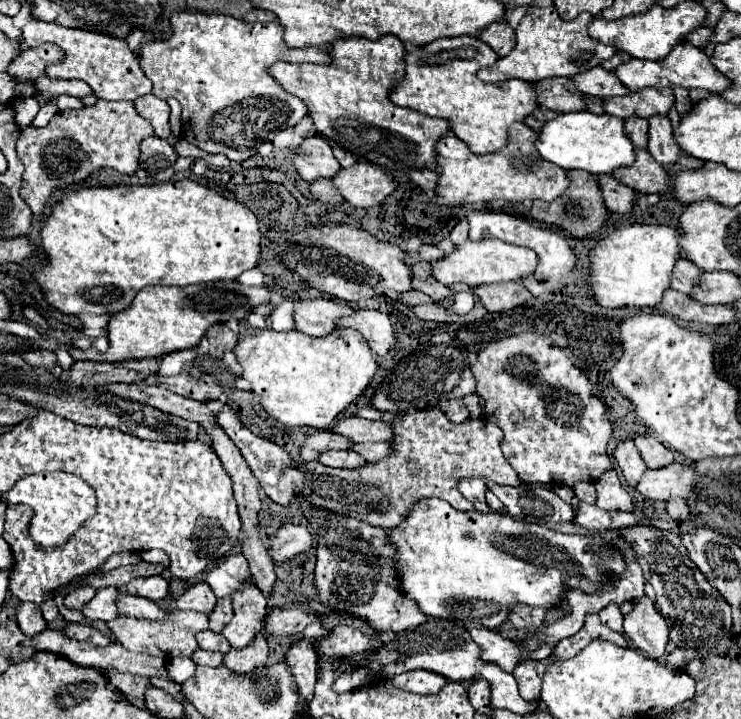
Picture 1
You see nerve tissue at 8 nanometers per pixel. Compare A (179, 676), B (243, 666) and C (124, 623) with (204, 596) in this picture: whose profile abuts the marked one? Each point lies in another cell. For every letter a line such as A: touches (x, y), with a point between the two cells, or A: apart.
A: apart
B: apart
C: touches (191, 610)

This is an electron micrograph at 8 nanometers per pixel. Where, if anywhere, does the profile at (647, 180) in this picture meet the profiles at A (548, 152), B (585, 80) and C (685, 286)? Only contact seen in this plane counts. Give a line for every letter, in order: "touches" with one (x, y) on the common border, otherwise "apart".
A: touches (628, 164)
B: apart
C: apart

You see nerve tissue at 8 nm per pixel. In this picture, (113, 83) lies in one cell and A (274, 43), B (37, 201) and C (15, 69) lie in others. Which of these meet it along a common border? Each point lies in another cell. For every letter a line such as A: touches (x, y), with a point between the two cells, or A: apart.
A: touches (142, 72)
B: touches (115, 99)
C: touches (54, 45)

